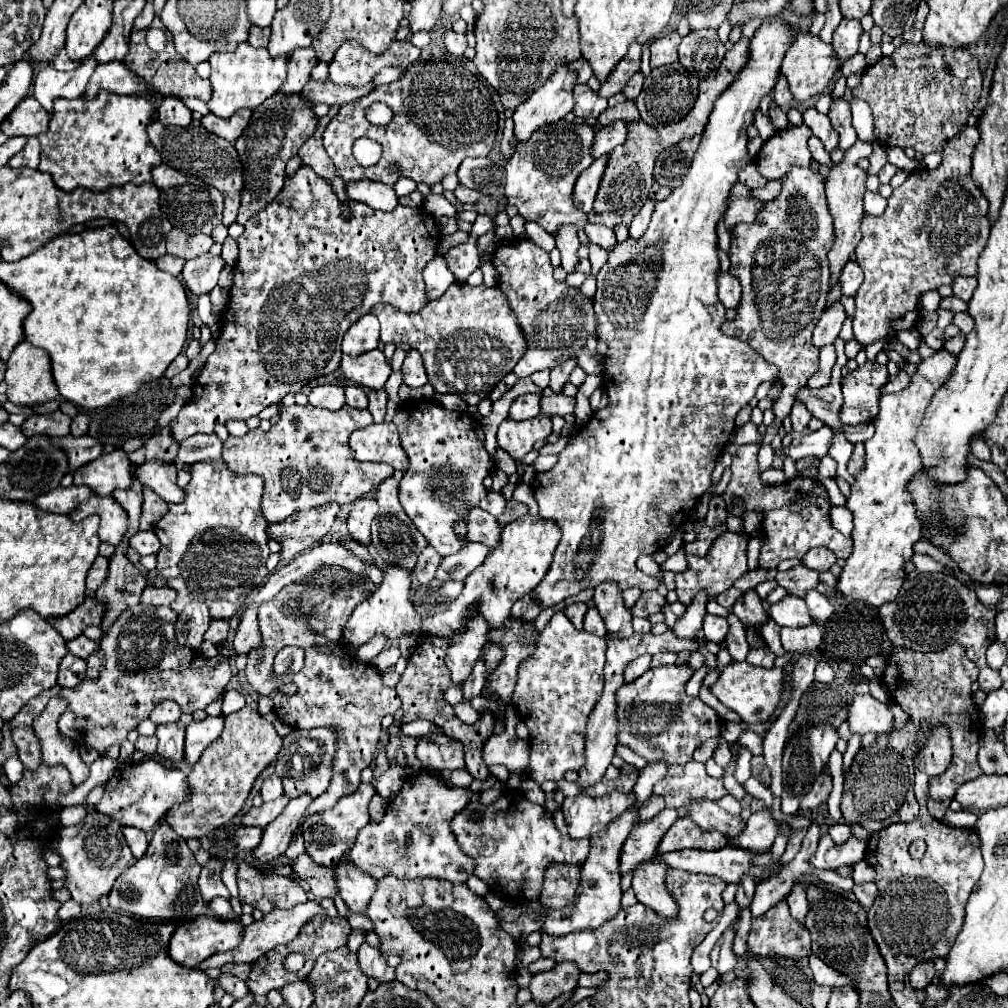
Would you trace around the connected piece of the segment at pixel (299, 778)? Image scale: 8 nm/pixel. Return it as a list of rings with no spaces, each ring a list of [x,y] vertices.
[[[315,728],[311,730],[295,729],[293,735],[289,737],[293,743],[299,743],[299,741],[307,741],[307,743],[313,743],[317,751],[313,751],[313,757],[309,753],[291,753],[293,749],[289,747],[291,741],[285,741],[281,753],[277,755],[277,761],[275,761],[275,771],[277,775],[283,779],[283,787],[285,787],[285,793],[291,795],[291,797],[299,797],[303,793],[309,793],[313,797],[319,797],[327,785],[329,785],[329,779],[331,779],[331,761],[333,761],[333,755],[335,755],[335,741],[333,741],[333,735],[329,731],[325,731],[325,728]]]

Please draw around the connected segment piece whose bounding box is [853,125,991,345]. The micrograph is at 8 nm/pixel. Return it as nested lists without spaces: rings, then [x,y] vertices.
[[[965,125],[955,137],[947,139],[941,151],[941,167],[931,171],[909,173],[905,183],[893,189],[887,209],[883,215],[873,217],[863,215],[861,221],[861,241],[855,249],[857,263],[865,273],[865,279],[855,295],[855,319],[853,333],[861,345],[871,345],[877,339],[895,335],[901,329],[911,329],[917,321],[917,301],[929,291],[937,289],[943,283],[953,283],[955,275],[975,275],[977,257],[983,251],[989,237],[989,217],[987,217],[987,199],[979,185],[971,177],[971,153],[979,141],[977,127]]]

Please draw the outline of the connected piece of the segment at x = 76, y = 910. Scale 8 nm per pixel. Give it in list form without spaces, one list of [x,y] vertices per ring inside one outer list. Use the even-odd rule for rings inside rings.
[[[69,899],[67,903],[63,903],[63,907],[59,909],[59,919],[75,919],[77,915],[81,913],[81,905],[79,903],[75,903],[73,899]]]

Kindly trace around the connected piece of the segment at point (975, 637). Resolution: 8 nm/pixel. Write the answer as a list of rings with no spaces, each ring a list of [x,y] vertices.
[[[937,571],[919,573],[915,579],[905,579],[897,599],[881,605],[879,617],[887,629],[889,641],[897,647],[929,653],[943,651],[951,643],[961,643],[967,649],[967,657],[975,661],[979,669],[977,681],[981,691],[989,693],[1001,687],[1001,675],[991,671],[985,663],[985,651],[995,641],[995,611],[985,607],[957,577]]]

